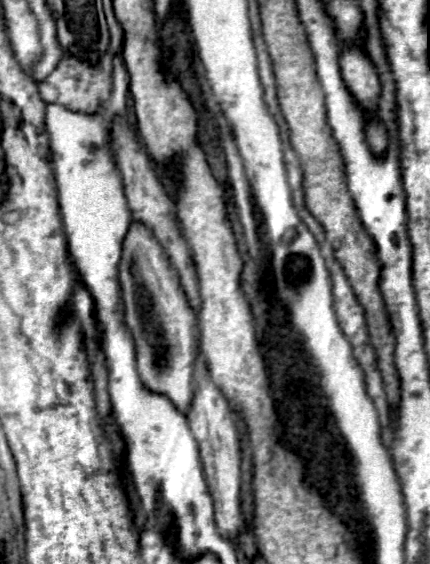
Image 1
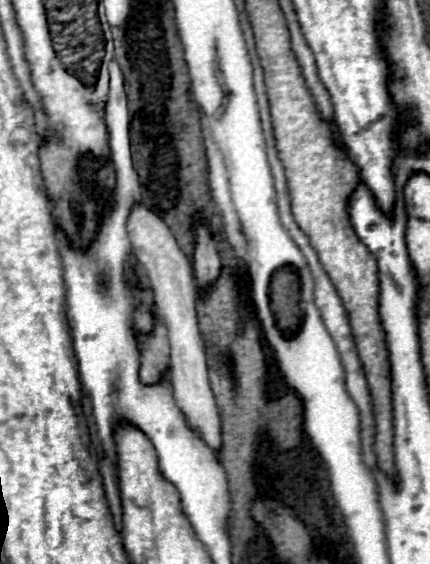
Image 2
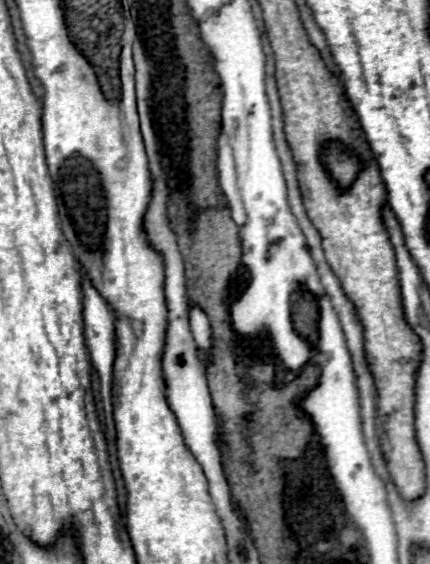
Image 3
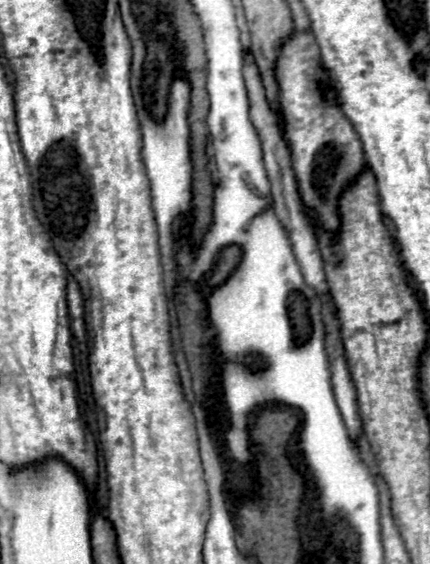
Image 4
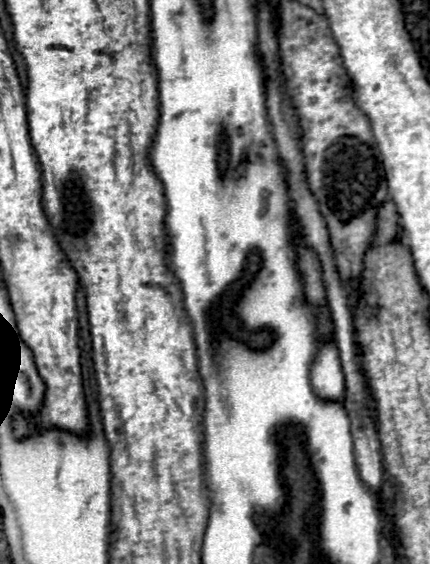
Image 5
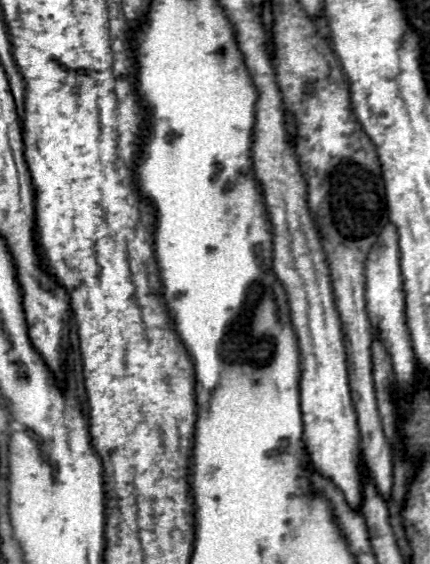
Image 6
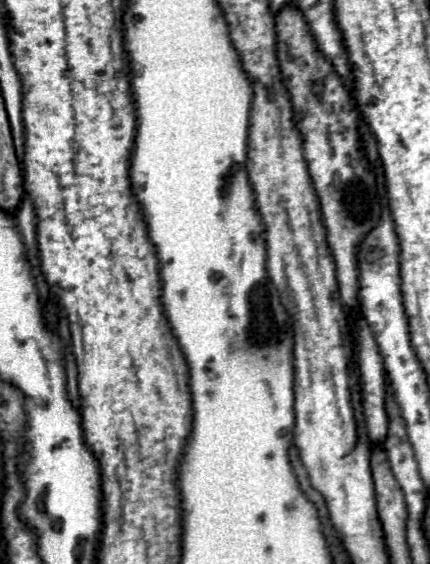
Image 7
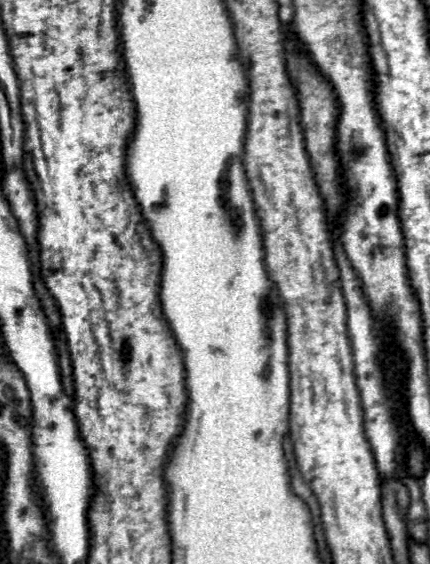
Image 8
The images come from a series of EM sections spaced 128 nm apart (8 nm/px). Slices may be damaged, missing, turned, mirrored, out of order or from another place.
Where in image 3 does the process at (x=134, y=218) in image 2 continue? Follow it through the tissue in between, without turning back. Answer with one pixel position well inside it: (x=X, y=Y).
(x=200, y=327)

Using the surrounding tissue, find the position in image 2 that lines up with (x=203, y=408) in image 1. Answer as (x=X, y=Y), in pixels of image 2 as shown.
(x=189, y=419)

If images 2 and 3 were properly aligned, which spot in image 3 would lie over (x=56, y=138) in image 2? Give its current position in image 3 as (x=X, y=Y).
(x=68, y=127)

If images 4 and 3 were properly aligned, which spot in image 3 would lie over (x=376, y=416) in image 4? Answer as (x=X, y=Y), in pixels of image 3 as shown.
(x=387, y=444)

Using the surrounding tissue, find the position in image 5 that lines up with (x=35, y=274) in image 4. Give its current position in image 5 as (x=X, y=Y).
(x=50, y=272)

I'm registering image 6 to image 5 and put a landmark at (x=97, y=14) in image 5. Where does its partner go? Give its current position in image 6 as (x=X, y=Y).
(x=100, y=35)

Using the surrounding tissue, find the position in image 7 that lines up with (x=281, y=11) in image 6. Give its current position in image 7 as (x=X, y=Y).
(x=281, y=11)

